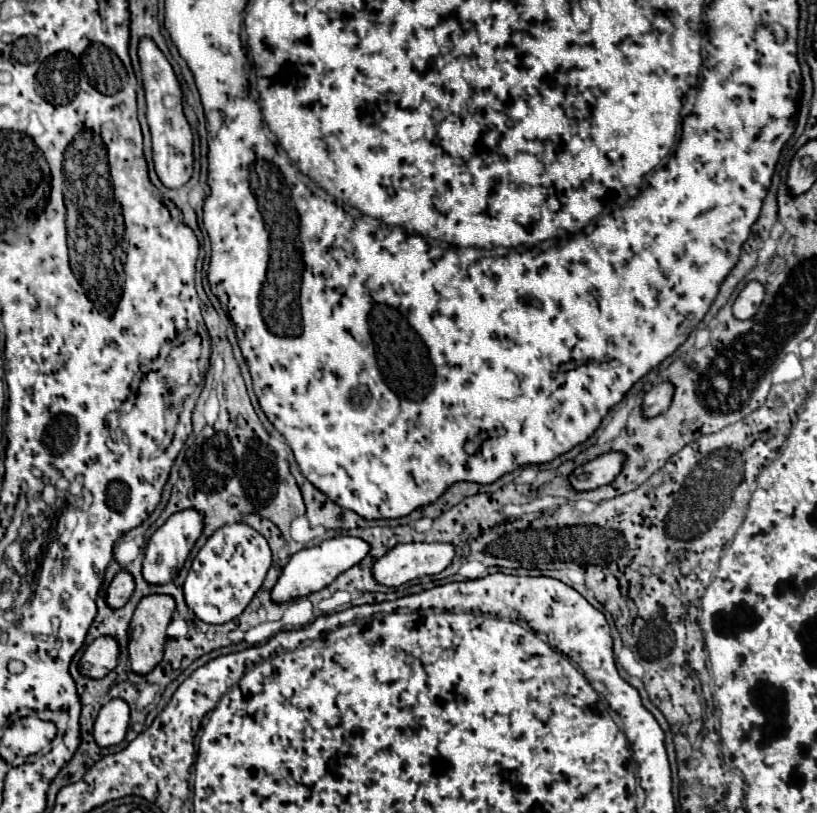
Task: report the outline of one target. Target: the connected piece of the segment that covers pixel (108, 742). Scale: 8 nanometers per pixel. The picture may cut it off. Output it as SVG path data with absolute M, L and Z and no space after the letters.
M115 698L107 702L95 720L93 738L101 748L115 746L125 738L129 726L129 706L125 700Z

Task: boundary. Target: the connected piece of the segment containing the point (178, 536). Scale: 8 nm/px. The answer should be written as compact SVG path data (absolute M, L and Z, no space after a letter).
M183 510L173 514L157 532L149 538L147 548L145 548L145 558L143 558L143 578L147 584L169 584L179 570L183 568L193 544L197 542L199 534L203 530L201 514L197 510Z

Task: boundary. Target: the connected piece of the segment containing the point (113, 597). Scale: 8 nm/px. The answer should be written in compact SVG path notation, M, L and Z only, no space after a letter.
M121 570L121 572L113 578L113 582L109 584L105 602L109 604L109 608L123 608L123 606L127 604L127 600L131 598L133 588L135 588L135 584L133 584L131 574Z

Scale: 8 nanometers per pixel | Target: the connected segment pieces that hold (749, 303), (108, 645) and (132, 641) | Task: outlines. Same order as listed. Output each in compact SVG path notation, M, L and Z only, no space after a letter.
M759 282L745 284L745 288L733 302L733 316L737 316L739 320L751 318L757 312L761 300L763 300L763 286Z
M101 636L87 646L85 654L79 660L79 672L89 678L103 678L117 666L117 658L117 642L109 636Z
M147 596L139 602L139 606L135 608L135 614L131 618L131 628L129 628L129 664L131 670L137 674L149 674L159 660L163 658L163 646L165 646L165 630L167 624L171 622L171 616L175 612L175 602L171 596Z

